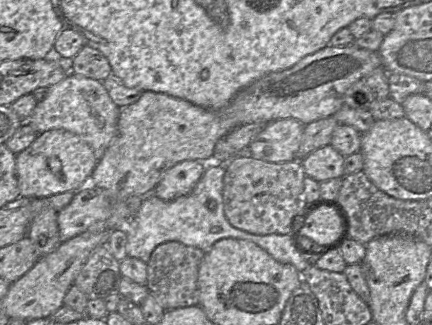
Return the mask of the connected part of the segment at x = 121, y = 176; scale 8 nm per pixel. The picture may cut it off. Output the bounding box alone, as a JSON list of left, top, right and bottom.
[89,44,382,201]

